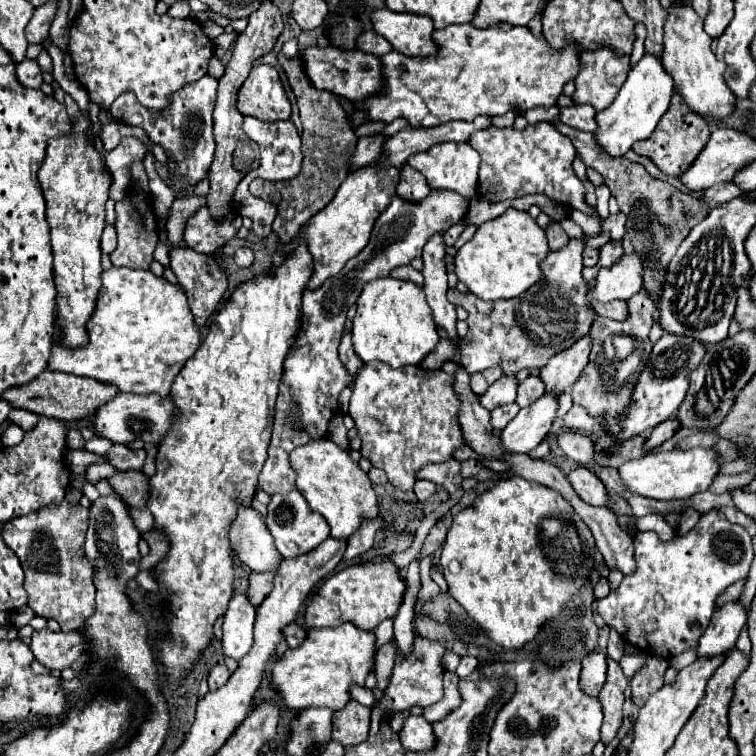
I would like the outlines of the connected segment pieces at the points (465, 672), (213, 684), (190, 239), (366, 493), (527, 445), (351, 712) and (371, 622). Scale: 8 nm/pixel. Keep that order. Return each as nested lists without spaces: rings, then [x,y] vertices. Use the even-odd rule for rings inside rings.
[[[463,656],[463,658],[461,658],[461,664],[457,666],[455,672],[457,672],[459,678],[465,678],[465,676],[469,676],[477,666],[479,666],[479,660],[477,660],[477,658],[473,658],[473,656]]]
[[[225,664],[215,666],[215,668],[209,672],[209,690],[213,692],[213,690],[221,688],[221,686],[227,682],[227,678],[229,678],[229,676],[231,676],[231,674],[229,674],[229,670],[227,670],[227,666],[225,666]]]
[[[199,208],[195,214],[189,216],[183,230],[183,240],[189,248],[195,248],[195,252],[199,254],[213,254],[237,234],[239,226],[239,216],[229,216],[225,218],[225,222],[217,224],[207,208]]]
[[[329,438],[309,440],[307,444],[295,448],[289,456],[289,464],[297,472],[297,490],[303,494],[307,504],[327,520],[333,538],[349,538],[361,526],[363,518],[371,520],[379,514],[377,496],[371,488],[369,476],[357,462],[353,462],[347,450],[341,450]]]
[[[543,394],[501,430],[499,440],[505,454],[529,454],[549,434],[557,410],[557,396]]]
[[[351,702],[347,704],[347,708],[337,710],[333,716],[331,740],[339,742],[341,746],[361,744],[363,740],[367,740],[369,716],[371,708],[365,708],[359,702]]]
[[[391,562],[349,566],[329,576],[305,608],[305,628],[327,628],[351,622],[361,630],[375,630],[387,618],[393,618],[403,602],[405,584]]]

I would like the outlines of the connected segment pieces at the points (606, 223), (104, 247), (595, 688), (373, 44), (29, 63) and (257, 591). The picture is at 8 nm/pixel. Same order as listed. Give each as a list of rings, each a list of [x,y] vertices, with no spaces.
[[[615,214],[615,216],[609,216],[607,220],[603,220],[601,226],[603,226],[603,232],[611,232],[611,240],[619,240],[625,234],[625,222],[627,222],[627,216]]]
[[[105,226],[103,238],[101,238],[101,252],[109,254],[117,246],[117,236],[115,236],[115,226]]]
[[[589,652],[583,658],[583,668],[581,668],[581,690],[589,696],[597,696],[603,682],[605,682],[605,672],[607,672],[607,658],[603,652]]]
[[[371,30],[369,32],[363,32],[357,38],[355,48],[361,50],[361,52],[367,52],[367,54],[373,54],[373,56],[383,56],[383,54],[387,54],[387,52],[393,50],[391,44],[383,36],[379,36],[379,34],[371,32]]]
[[[25,58],[23,64],[17,64],[17,72],[15,72],[19,84],[23,84],[25,88],[39,88],[43,84],[41,78],[41,68],[37,66],[35,60]]]
[[[253,572],[249,576],[249,590],[247,590],[249,602],[253,606],[259,606],[263,598],[271,592],[271,584],[273,584],[273,572]]]

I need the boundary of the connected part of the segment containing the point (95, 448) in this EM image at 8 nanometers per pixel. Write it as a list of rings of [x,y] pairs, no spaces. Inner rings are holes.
[[[95,436],[95,438],[91,438],[91,440],[85,440],[85,450],[87,452],[93,452],[93,454],[99,454],[99,456],[103,456],[103,454],[107,454],[109,452],[109,448],[111,448],[113,444],[111,442],[107,442],[105,438],[99,438],[99,436]]]

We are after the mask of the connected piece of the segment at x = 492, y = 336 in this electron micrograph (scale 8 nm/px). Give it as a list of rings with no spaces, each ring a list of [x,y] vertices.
[[[585,236],[581,238],[571,238],[567,248],[561,248],[559,252],[549,252],[547,260],[543,260],[543,280],[535,284],[535,288],[529,288],[523,292],[523,296],[511,298],[511,300],[495,300],[495,302],[485,302],[477,298],[471,292],[459,292],[451,288],[447,292],[447,298],[455,306],[463,306],[469,312],[467,324],[469,332],[465,338],[461,338],[461,360],[463,368],[469,374],[487,370],[491,366],[501,366],[503,374],[515,374],[523,368],[533,370],[541,368],[549,362],[551,356],[563,352],[571,344],[575,344],[579,338],[583,338],[591,330],[591,322],[595,320],[595,312],[587,308],[587,282],[581,278],[583,270],[583,248],[585,248]]]

